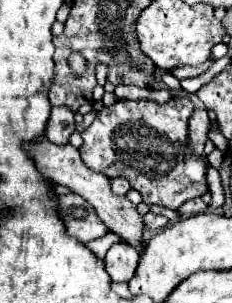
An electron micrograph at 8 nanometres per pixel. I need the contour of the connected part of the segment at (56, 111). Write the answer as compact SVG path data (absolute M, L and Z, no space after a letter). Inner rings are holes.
M65 105L61 107L53 107L51 109L51 117L47 121L45 127L45 137L51 139L57 145L65 145L69 141L69 135L75 129L75 121L73 121L73 111L69 111Z

